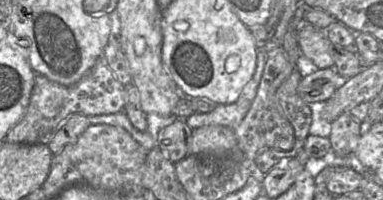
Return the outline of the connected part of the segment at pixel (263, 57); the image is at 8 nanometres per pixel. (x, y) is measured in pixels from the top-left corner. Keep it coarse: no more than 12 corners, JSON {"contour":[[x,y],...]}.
{"contour":[[256,47],[257,65],[238,99],[185,121],[192,129],[223,125],[236,129],[254,101],[268,55]]}

